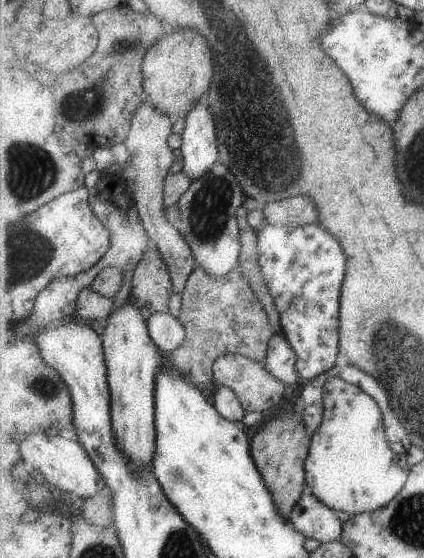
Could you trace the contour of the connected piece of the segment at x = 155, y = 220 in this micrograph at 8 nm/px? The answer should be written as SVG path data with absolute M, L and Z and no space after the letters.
M150 102L140 105L132 118L132 129L129 131L125 147L130 154L131 164L123 170L123 179L129 182L134 192L134 201L141 213L144 227L148 231L148 237L155 241L172 275L174 291L183 294L187 281L196 271L196 258L191 247L183 238L183 235L176 229L175 225L170 225L166 219L163 206L163 189L165 189L165 179L170 175L169 169L173 165L175 155L169 149L168 140L173 129L171 117L166 112L159 110Z

